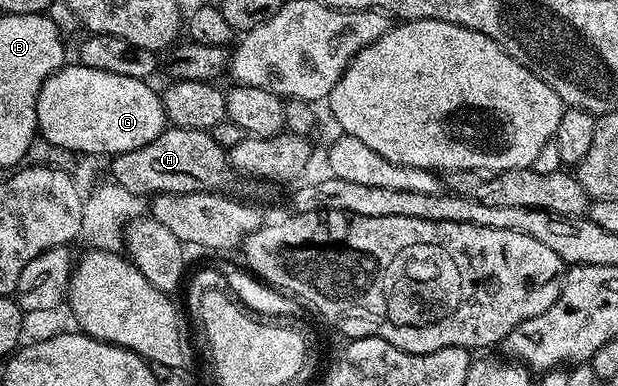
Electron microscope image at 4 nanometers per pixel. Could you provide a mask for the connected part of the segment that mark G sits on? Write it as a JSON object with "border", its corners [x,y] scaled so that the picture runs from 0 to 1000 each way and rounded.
{"border":[[[120,171],[87,184],[63,231],[60,334],[68,363],[105,391],[131,391],[133,404],[181,407],[225,386],[265,345],[267,275],[236,207]]]}

